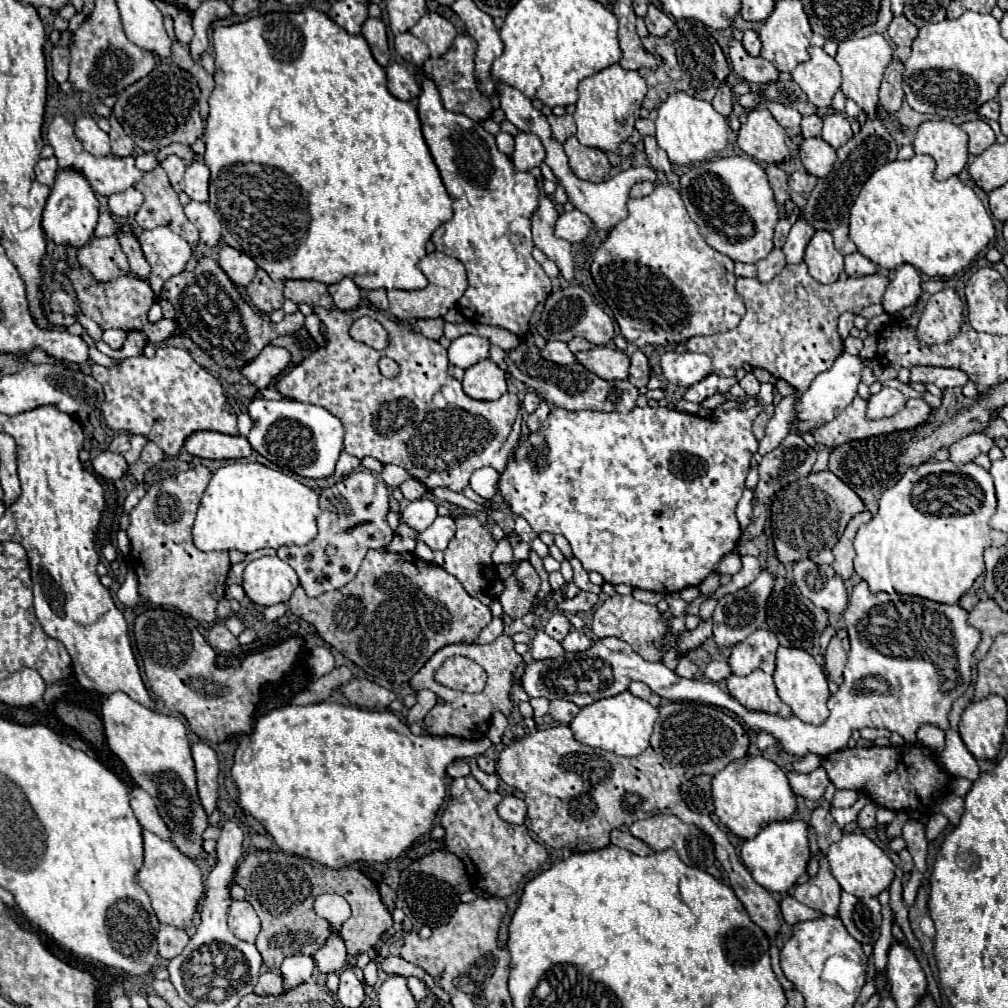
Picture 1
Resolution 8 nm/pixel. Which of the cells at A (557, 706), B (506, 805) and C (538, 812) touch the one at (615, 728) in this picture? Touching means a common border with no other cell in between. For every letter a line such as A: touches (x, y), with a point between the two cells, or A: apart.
A: touches (575, 716)
B: apart
C: touches (614, 751)

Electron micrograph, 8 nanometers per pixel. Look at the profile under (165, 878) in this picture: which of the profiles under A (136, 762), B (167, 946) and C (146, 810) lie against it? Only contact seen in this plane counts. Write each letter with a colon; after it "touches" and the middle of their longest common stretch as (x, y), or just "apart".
A: touches (181, 851)
B: touches (174, 926)
C: touches (156, 834)

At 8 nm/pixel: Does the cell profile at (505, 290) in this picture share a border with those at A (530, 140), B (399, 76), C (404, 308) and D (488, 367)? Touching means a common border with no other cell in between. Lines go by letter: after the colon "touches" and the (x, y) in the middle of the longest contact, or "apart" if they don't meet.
A: touches (517, 167)
B: touches (419, 93)
C: touches (463, 267)
D: apart

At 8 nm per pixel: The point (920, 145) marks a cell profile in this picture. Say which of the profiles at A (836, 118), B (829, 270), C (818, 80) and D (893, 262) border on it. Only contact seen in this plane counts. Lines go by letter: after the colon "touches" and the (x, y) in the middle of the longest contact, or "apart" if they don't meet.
A: apart
B: apart
C: apart
D: touches (934, 168)

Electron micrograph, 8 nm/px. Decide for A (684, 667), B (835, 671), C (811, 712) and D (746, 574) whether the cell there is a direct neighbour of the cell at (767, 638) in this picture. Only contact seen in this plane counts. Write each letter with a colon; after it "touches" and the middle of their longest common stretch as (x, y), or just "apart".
A: apart
B: apart
C: touches (775, 660)
D: apart

